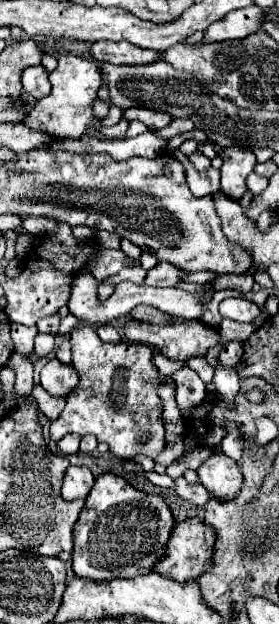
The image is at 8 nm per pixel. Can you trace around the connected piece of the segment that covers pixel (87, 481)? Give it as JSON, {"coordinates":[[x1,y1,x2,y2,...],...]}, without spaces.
{"coordinates":[[69,467,65,471,63,479,63,499,73,501,73,499,85,499,93,487,93,473,87,467]]}

